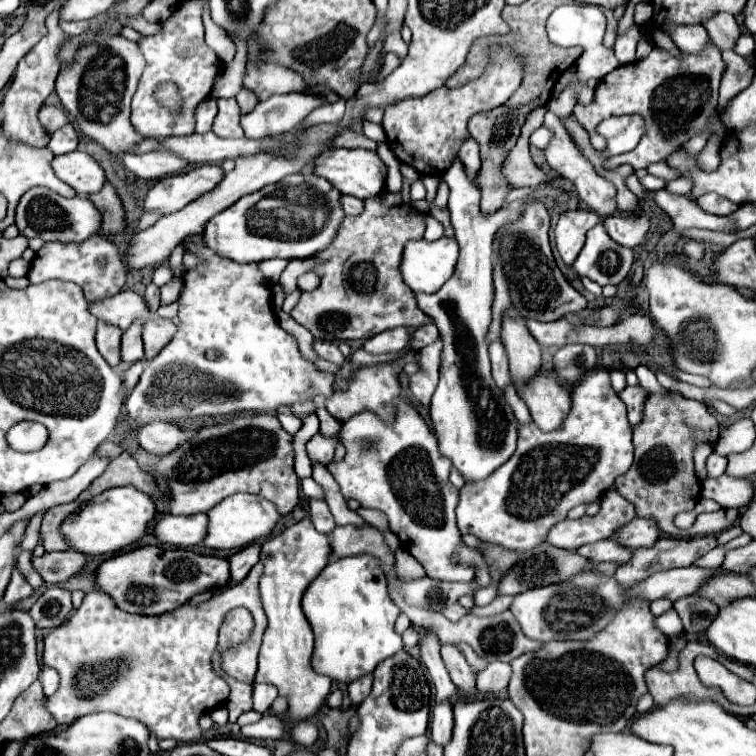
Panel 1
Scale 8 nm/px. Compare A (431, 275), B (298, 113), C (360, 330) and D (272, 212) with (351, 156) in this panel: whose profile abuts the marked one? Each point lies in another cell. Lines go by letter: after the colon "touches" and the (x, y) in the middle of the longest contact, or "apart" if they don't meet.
A: apart
B: apart
C: touches (372, 196)
D: touches (329, 182)

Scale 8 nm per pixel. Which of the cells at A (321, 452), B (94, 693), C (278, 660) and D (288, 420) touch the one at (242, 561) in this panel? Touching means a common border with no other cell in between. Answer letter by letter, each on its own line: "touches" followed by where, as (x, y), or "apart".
A: apart
B: touches (247, 574)
C: touches (259, 553)
D: apart

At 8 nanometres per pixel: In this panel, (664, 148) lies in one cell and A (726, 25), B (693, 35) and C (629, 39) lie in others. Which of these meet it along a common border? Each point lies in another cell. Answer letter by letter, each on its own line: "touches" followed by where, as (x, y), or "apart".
A: touches (716, 46)
B: touches (698, 52)
C: touches (629, 63)

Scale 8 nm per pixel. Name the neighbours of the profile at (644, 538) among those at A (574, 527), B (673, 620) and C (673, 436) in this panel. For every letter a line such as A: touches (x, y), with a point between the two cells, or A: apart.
A: touches (623, 525)
B: apart
C: touches (654, 521)

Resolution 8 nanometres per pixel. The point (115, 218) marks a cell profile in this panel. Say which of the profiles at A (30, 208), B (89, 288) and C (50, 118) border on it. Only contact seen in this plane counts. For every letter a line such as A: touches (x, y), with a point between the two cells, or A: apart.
A: touches (99, 212)
B: touches (104, 236)
C: apart

